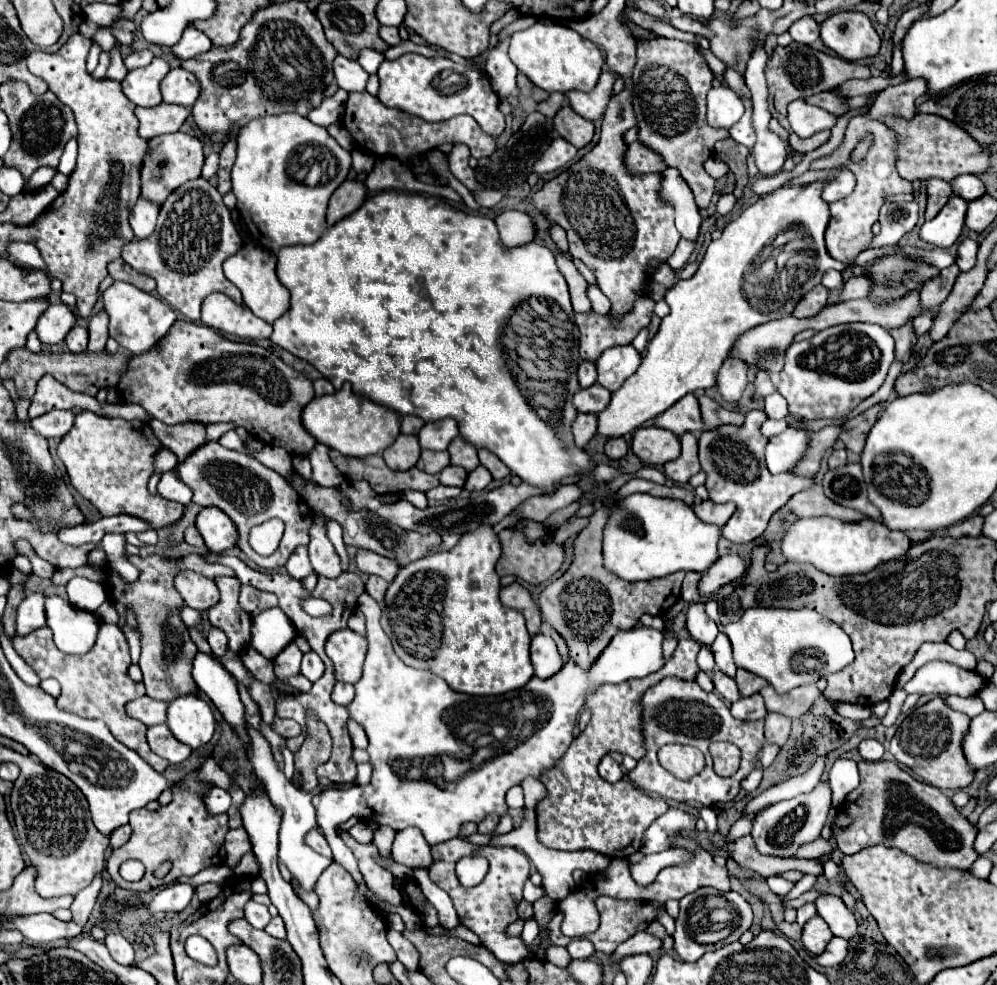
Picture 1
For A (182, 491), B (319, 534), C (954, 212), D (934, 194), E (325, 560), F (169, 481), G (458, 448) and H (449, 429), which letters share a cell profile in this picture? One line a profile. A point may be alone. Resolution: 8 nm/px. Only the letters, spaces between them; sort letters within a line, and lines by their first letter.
A F
B E
C
D
G
H

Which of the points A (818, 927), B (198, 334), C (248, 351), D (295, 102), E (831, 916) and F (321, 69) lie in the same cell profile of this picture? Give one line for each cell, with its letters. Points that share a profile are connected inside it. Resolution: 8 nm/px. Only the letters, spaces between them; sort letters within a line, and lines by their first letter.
A
B C
D F
E

